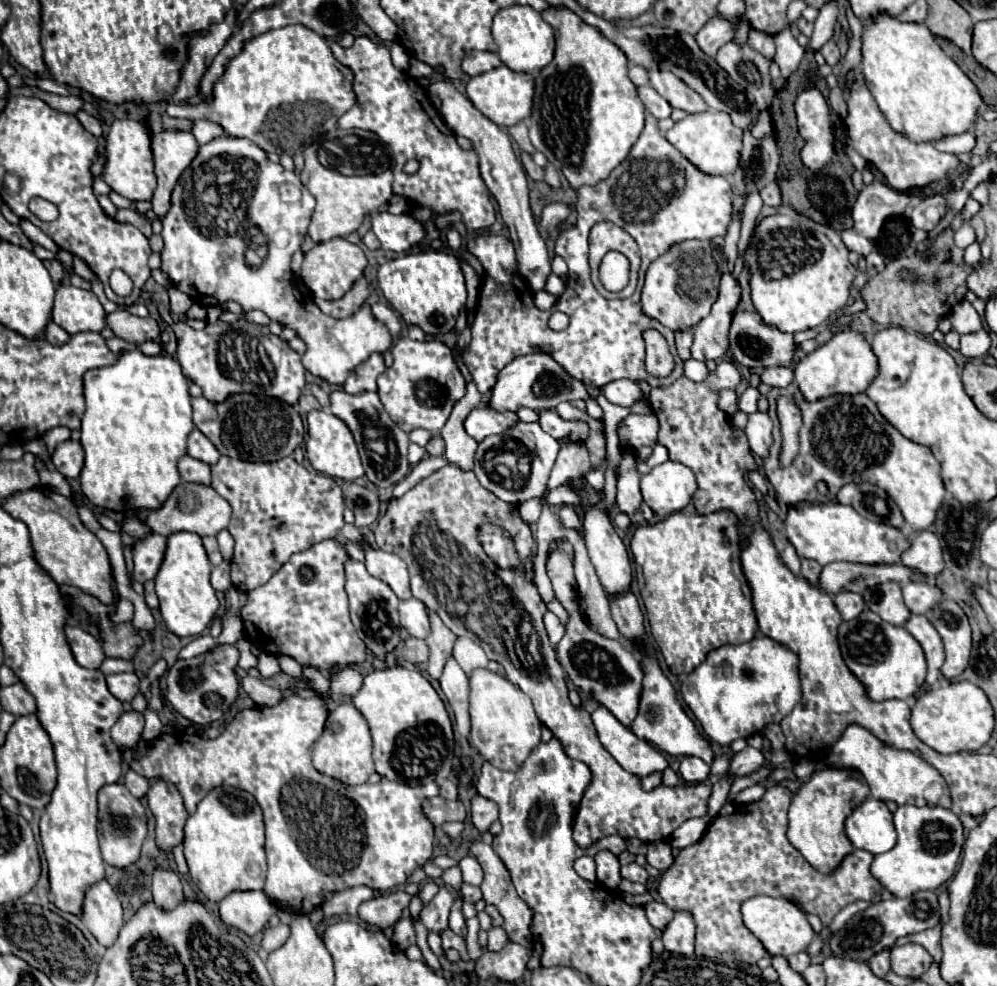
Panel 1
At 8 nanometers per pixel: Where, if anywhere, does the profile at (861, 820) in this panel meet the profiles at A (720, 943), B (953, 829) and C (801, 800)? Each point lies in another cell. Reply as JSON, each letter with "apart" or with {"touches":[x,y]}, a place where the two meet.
{"A":{"touches":[864,849]},"B":{"touches":[896,838]},"C":{"touches":[846,820]}}

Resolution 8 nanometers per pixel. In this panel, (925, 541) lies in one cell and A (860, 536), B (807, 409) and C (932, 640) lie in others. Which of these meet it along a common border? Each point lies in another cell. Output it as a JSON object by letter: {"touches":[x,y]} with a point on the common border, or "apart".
{"A":{"touches":[906,550]},"B":{"touches":[921,530]},"C":"apart"}

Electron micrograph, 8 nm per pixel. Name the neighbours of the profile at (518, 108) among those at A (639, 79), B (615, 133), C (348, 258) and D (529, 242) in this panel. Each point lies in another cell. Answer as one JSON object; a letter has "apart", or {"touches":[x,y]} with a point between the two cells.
{"A":"apart","B":{"touches":[533,98]},"C":"apart","D":{"touches":[482,113]}}

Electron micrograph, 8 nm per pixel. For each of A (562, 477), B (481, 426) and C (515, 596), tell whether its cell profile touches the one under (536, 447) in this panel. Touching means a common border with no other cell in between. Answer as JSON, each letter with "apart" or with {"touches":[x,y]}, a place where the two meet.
{"A":{"touches":[551,469]},"B":{"touches":[498,433]},"C":{"touches":[491,491]}}

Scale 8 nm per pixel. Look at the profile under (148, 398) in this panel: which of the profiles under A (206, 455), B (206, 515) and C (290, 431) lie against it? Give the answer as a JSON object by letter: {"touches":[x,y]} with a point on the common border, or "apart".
{"A":{"touches":[187,439]},"B":{"touches":[165,501]},"C":{"touches":[191,413]}}

